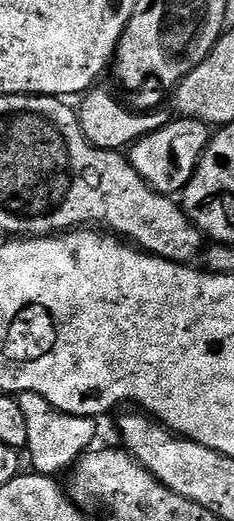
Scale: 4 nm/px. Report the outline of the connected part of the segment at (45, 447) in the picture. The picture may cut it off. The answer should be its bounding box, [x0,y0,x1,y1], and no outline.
[16,393,98,478]

